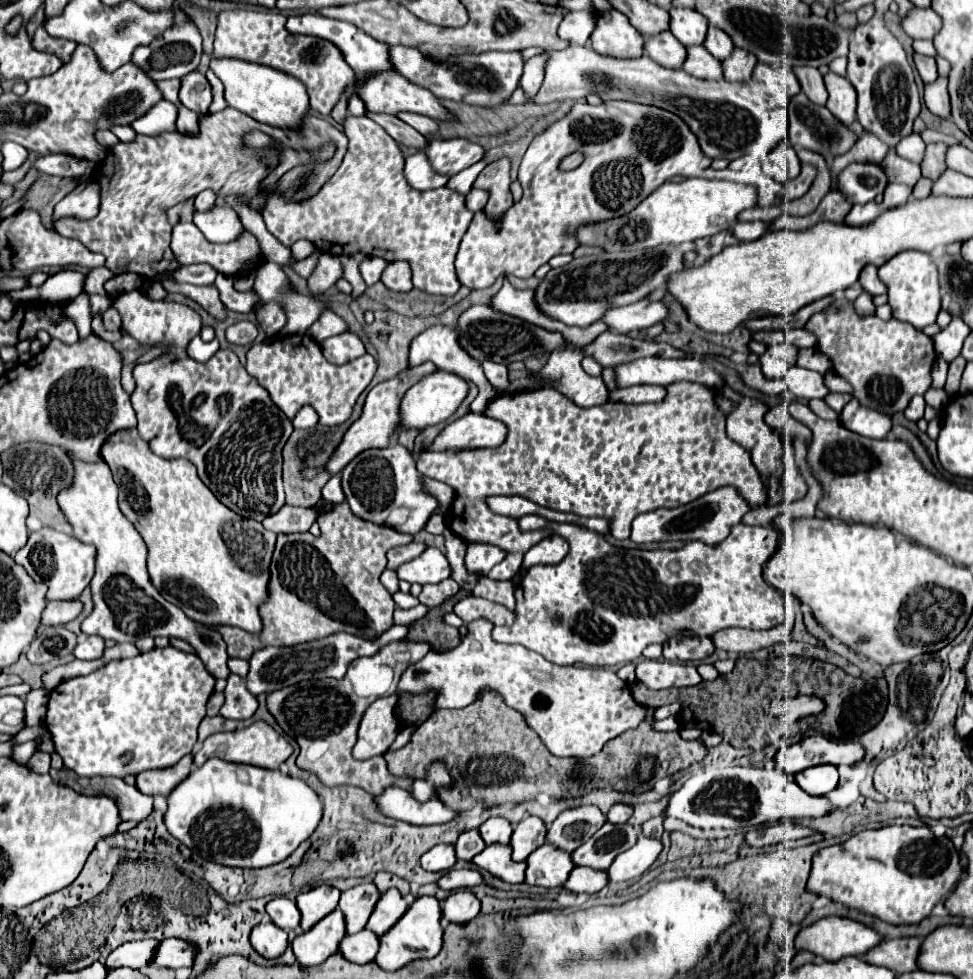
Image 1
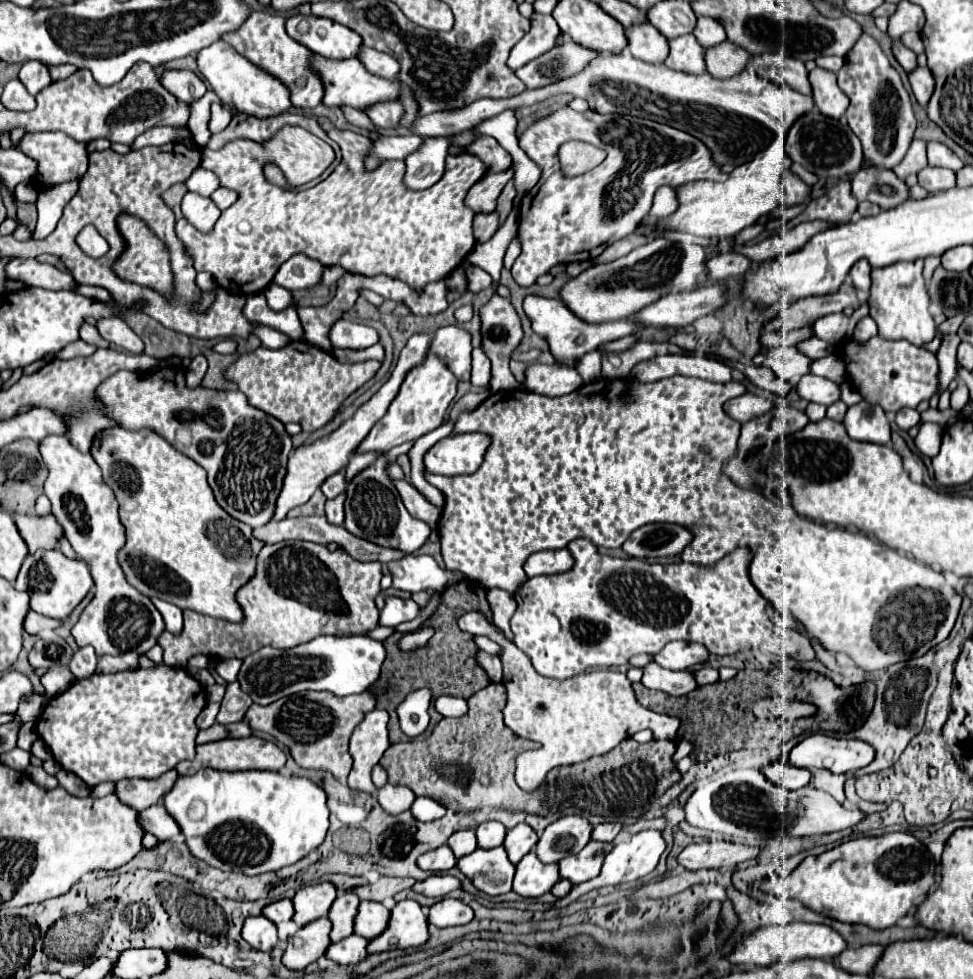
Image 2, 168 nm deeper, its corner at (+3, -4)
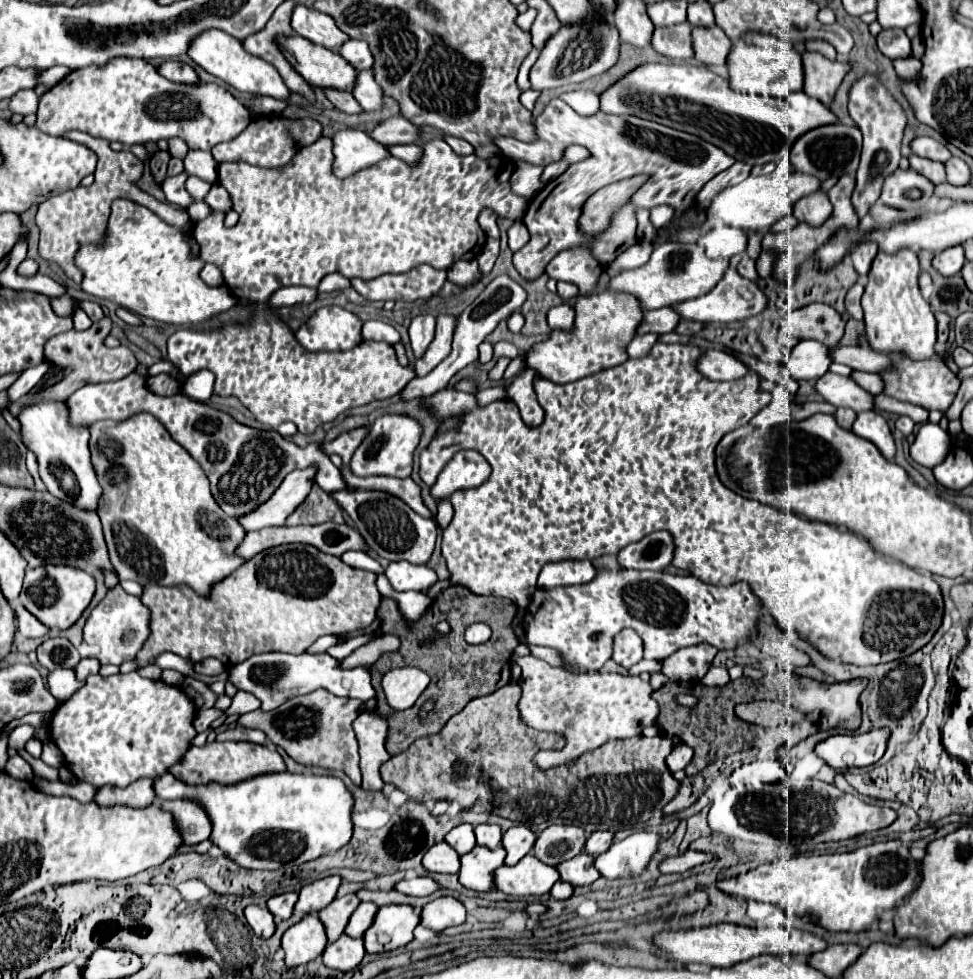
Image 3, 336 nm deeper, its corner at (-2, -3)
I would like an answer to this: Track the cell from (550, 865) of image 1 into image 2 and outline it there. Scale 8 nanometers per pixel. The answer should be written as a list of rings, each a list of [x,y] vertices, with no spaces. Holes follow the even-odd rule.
[[[528,852],[516,864],[514,892],[524,898],[536,898],[550,892],[558,880],[558,864],[542,864],[534,852]]]

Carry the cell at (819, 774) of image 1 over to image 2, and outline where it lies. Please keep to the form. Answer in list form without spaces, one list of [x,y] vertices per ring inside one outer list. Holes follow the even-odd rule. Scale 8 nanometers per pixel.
[[[778,766],[774,770],[774,776],[770,776],[776,784],[788,788],[788,790],[800,790],[804,786],[812,786],[812,772],[804,768],[794,766]]]

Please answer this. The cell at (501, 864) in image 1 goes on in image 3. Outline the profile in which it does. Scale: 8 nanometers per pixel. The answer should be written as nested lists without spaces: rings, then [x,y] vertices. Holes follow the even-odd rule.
[[[477,845],[471,853],[461,857],[459,883],[473,891],[491,891],[493,889],[493,871],[503,865],[505,849],[499,845],[495,849],[487,849]]]

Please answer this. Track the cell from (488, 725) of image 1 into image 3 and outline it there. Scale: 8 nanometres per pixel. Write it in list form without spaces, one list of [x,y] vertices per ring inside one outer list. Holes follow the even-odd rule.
[[[509,683],[499,691],[473,699],[461,713],[453,715],[447,725],[429,737],[421,737],[411,743],[411,747],[391,757],[381,765],[381,779],[385,783],[395,785],[403,793],[407,793],[413,801],[457,801],[463,809],[471,809],[481,805],[485,811],[495,813],[499,817],[517,821],[517,823],[557,823],[557,825],[599,825],[607,831],[623,829],[623,813],[625,813],[625,829],[639,827],[639,823],[647,823],[655,811],[663,809],[679,789],[679,781],[667,769],[665,757],[671,753],[673,743],[669,737],[631,737],[607,741],[601,747],[551,769],[539,769],[533,765],[533,755],[543,749],[565,747],[565,737],[559,733],[543,733],[535,731],[527,723],[521,721],[517,703],[521,699],[521,687],[517,683]]]

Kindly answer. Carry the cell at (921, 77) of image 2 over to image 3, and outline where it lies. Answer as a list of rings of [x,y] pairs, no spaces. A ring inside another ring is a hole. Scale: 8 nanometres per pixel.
[[[907,57],[907,59],[895,59],[893,67],[897,71],[897,75],[901,79],[915,79],[919,69],[921,69],[921,61],[915,57]]]

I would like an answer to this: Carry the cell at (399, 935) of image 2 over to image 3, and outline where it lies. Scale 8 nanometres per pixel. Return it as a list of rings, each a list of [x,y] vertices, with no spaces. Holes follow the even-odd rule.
[[[411,905],[379,907],[371,927],[363,935],[367,953],[385,953],[405,947],[413,939],[413,929],[419,925],[419,915]]]

